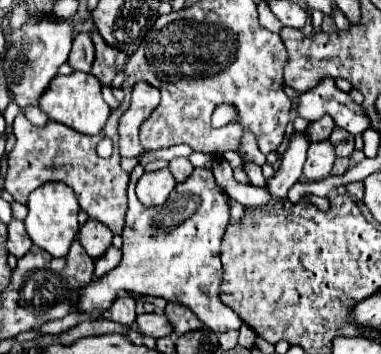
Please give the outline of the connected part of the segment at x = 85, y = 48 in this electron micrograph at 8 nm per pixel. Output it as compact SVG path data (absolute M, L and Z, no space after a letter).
M79 33L73 41L73 49L71 49L71 55L69 55L67 63L75 71L89 73L91 65L93 65L93 59L95 59L95 47L93 47L93 41L91 41L89 33Z

